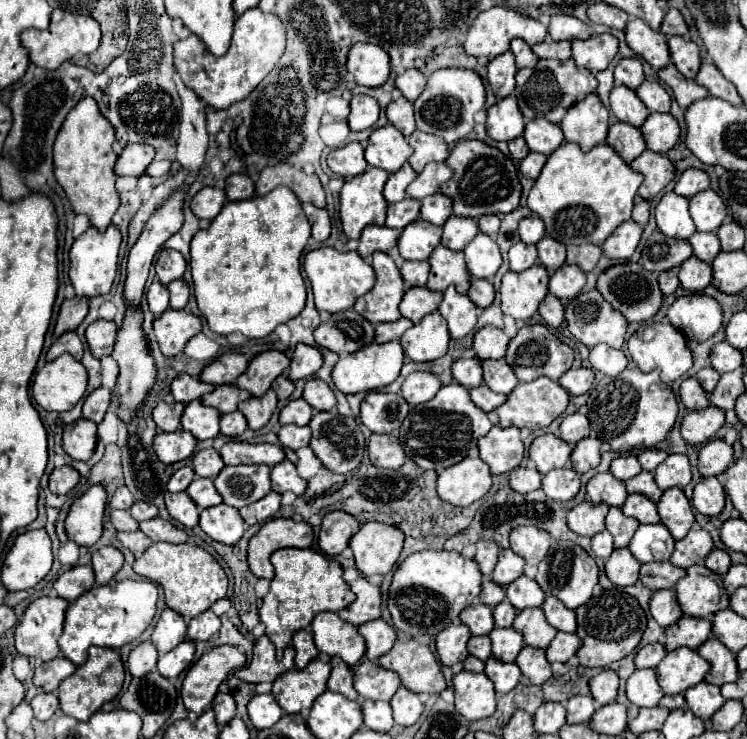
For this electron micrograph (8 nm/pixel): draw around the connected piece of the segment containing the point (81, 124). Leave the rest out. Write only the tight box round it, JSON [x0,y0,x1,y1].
[54,97,120,231]

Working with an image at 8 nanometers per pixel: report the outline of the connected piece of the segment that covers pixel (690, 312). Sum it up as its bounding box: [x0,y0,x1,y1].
[668,293,722,341]

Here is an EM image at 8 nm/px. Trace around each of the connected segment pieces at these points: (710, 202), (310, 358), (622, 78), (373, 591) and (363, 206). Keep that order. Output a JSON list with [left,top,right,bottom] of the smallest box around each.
[[690,189,728,231],[288,343,324,381],[614,57,644,89],[338,577,382,627],[340,169,388,239]]

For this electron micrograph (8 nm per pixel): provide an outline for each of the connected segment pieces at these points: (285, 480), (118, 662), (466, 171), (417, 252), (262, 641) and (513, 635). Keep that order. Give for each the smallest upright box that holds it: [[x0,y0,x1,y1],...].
[[270,459,308,495],[60,647,124,721],[440,139,522,219],[398,219,442,259],[234,635,294,683],[490,629,524,663]]

